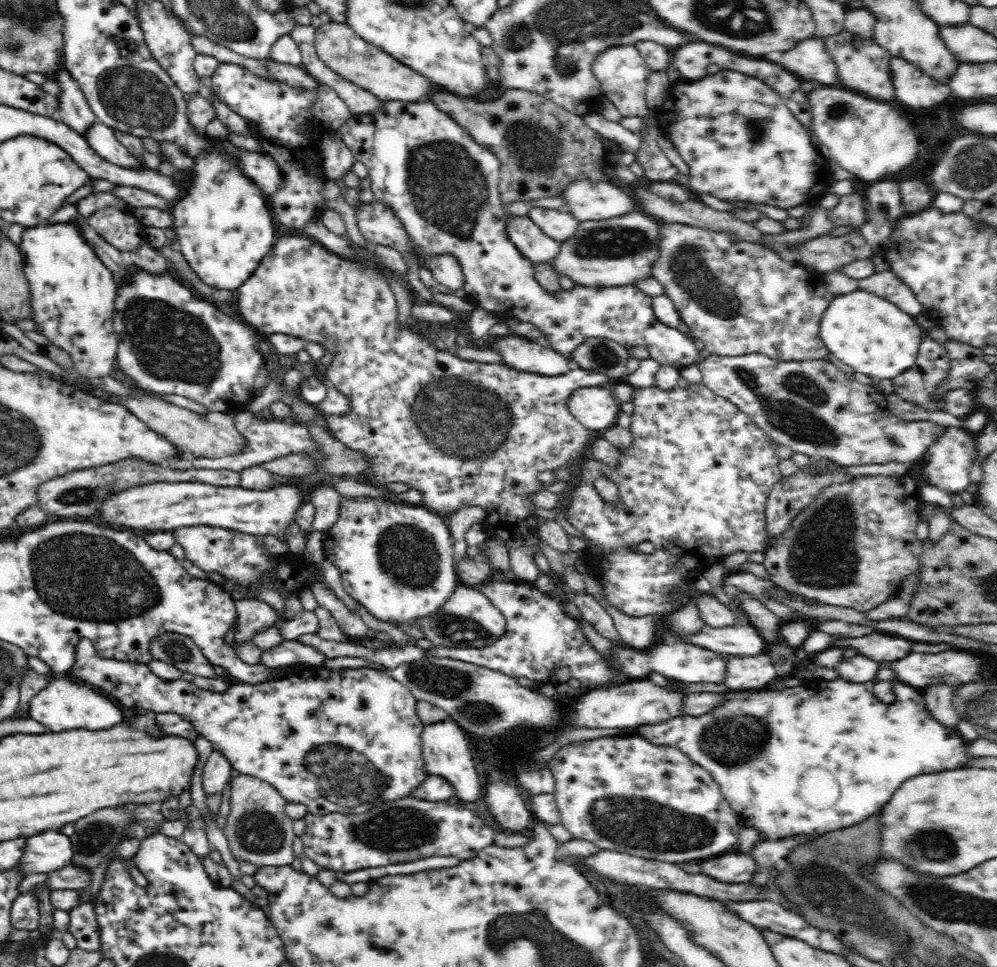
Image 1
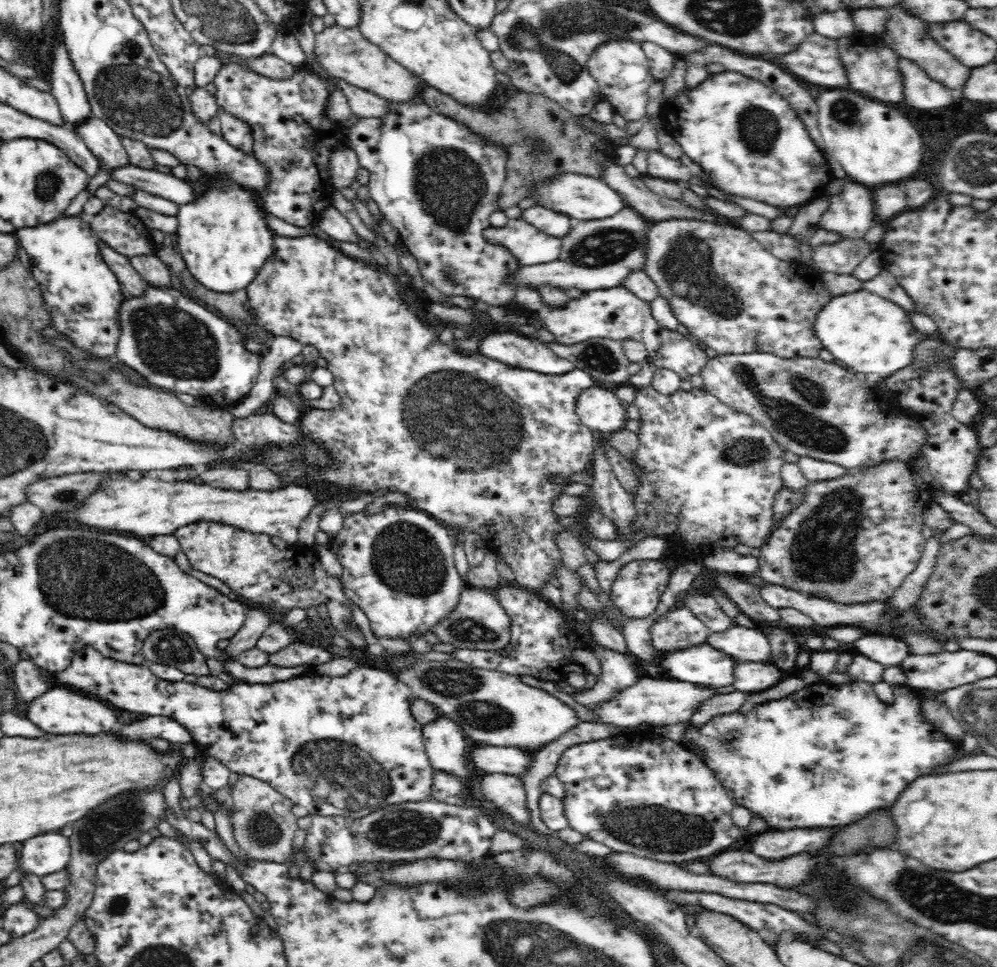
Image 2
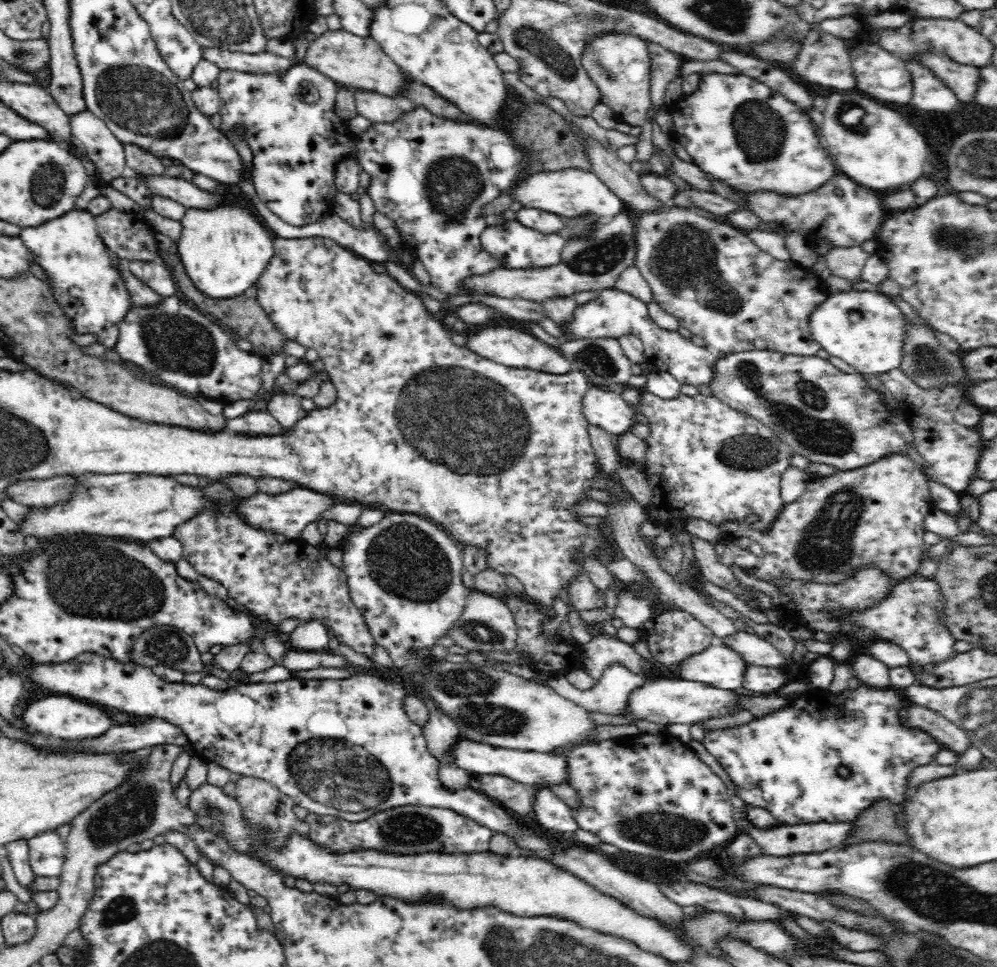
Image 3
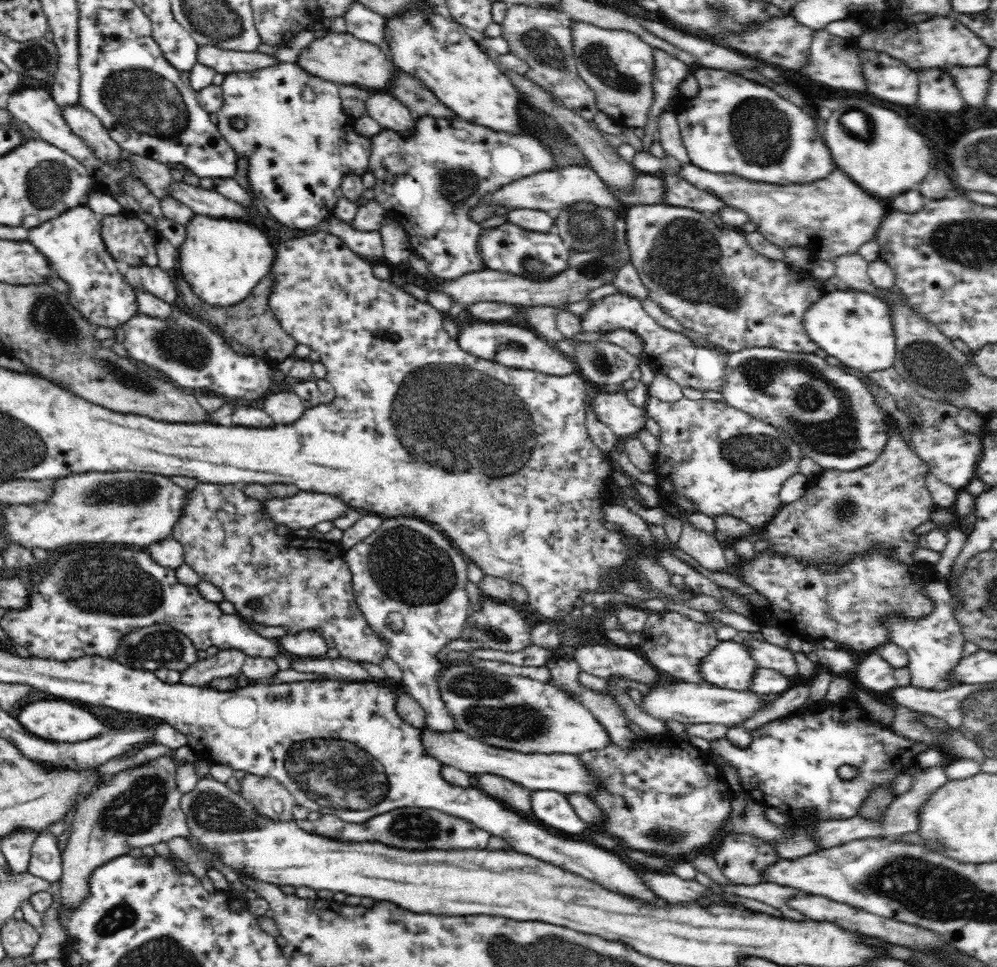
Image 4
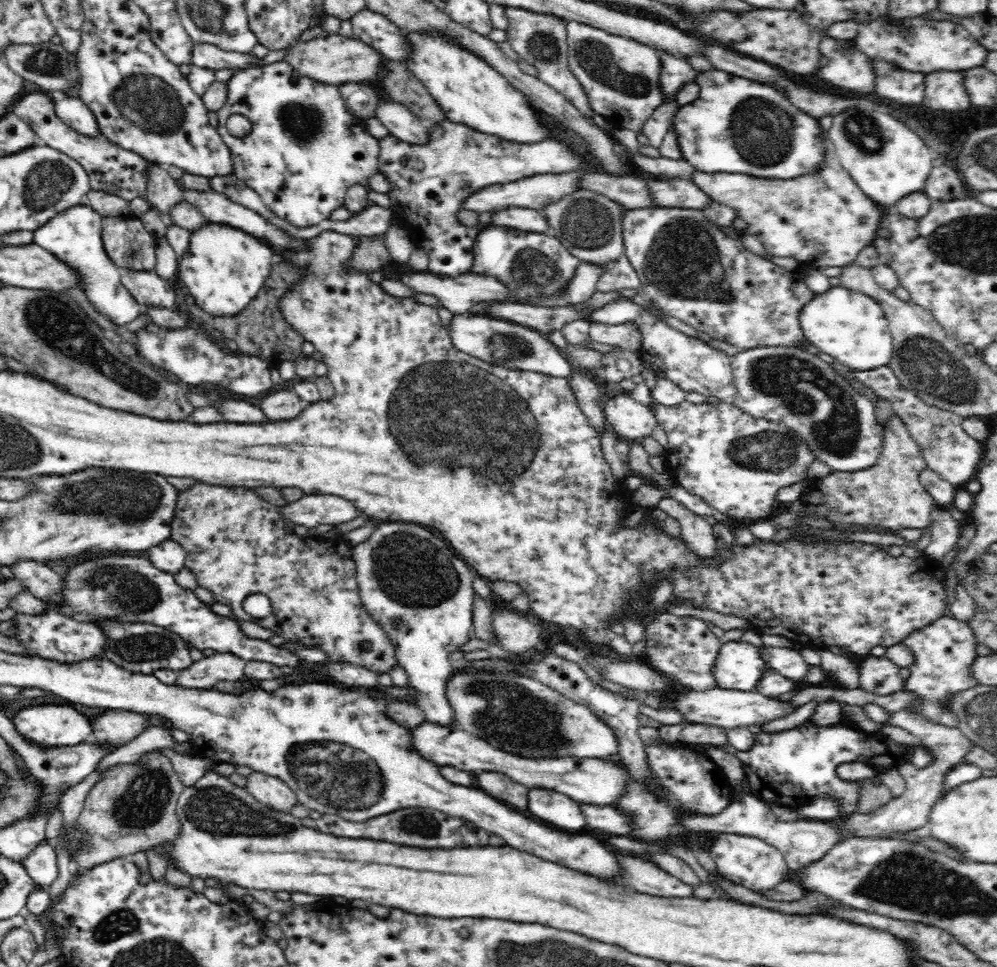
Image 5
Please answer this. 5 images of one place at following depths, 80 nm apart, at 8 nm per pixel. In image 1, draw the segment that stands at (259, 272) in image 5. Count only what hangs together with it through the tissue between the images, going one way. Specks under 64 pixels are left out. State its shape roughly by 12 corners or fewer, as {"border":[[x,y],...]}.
{"border":[[228,153],[172,203],[180,253],[236,291],[274,247],[267,195]]}

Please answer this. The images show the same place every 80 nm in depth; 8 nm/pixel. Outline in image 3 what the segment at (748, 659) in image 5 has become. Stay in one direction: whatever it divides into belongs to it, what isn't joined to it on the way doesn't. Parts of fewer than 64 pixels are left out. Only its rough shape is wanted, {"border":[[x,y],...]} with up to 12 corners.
{"border":[[715,641],[676,676],[719,689],[743,687],[750,664]]}

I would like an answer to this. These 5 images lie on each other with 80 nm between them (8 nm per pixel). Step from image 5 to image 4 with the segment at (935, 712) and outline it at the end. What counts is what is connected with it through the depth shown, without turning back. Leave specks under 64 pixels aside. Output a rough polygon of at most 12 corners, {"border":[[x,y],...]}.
{"border":[[945,579],[927,584],[931,615],[892,617],[891,642],[908,653],[908,685],[943,691],[968,640]]}

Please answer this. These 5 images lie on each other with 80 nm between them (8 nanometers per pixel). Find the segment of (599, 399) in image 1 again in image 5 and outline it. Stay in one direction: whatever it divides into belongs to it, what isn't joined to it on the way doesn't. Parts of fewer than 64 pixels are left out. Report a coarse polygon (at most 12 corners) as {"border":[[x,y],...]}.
{"border":[[629,394],[604,399],[604,414],[627,440],[652,436],[652,404]]}

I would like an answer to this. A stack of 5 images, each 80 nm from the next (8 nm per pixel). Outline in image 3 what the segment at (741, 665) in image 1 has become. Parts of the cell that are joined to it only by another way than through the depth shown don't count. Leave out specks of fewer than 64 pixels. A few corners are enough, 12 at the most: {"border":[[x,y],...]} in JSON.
{"border":[[748,665],[743,687],[774,695],[786,685],[784,671]]}

